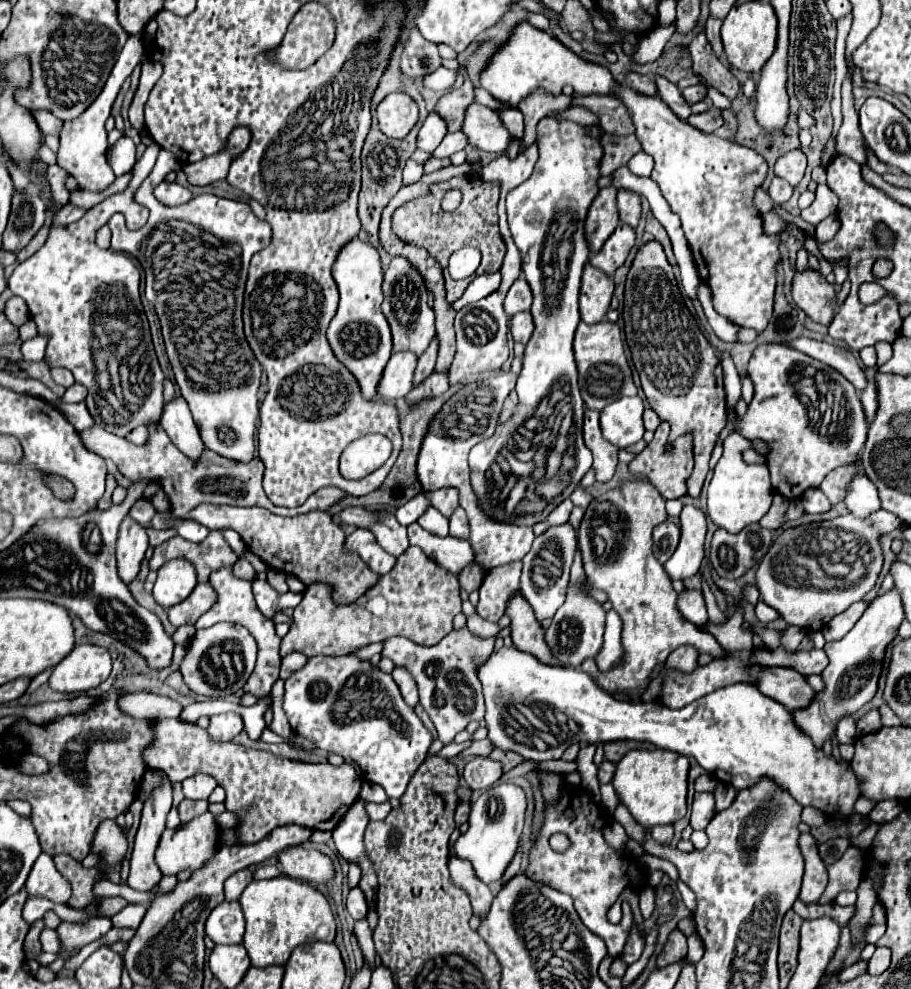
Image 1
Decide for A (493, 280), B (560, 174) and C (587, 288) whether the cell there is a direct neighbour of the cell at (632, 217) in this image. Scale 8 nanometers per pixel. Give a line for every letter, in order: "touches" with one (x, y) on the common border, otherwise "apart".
A: apart
B: apart
C: apart

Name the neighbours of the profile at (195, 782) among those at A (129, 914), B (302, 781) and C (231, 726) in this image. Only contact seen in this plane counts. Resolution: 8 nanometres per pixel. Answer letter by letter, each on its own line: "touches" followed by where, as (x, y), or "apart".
A: apart
B: touches (203, 773)
C: apart

